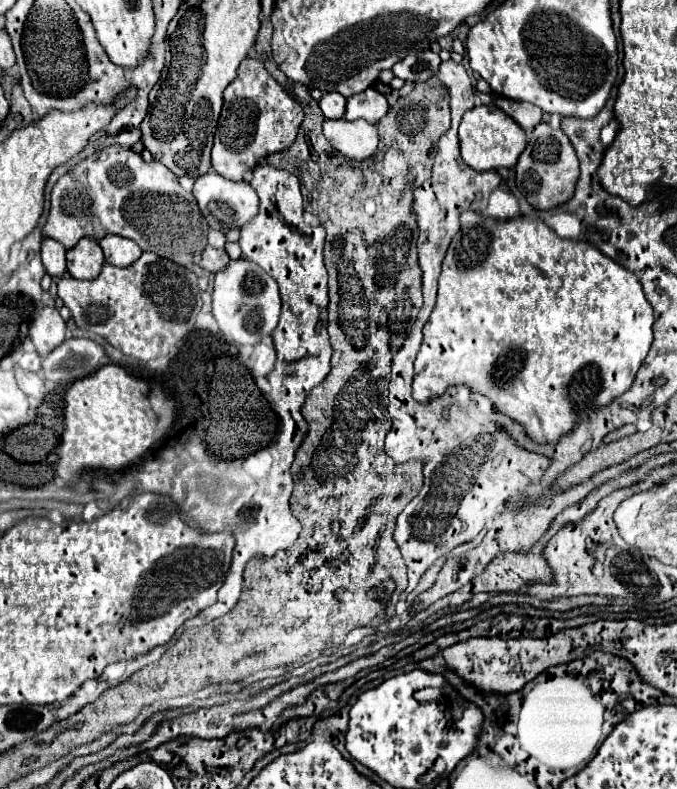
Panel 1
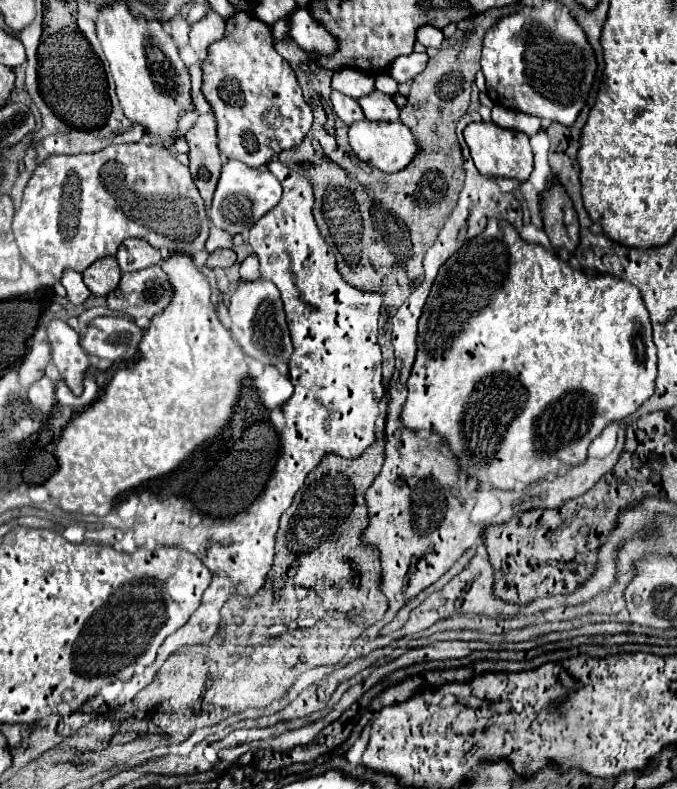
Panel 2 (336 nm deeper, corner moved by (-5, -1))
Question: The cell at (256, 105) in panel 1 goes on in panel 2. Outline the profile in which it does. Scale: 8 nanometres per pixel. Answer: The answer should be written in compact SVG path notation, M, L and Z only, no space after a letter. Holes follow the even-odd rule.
M236 12L234 16L230 16L230 18L226 20L226 32L224 32L224 36L222 36L218 42L214 42L214 44L208 48L208 56L206 56L206 60L202 62L202 72L204 72L204 76L202 76L202 92L204 92L206 100L210 102L210 106L212 106L212 110L214 110L214 116L216 116L216 122L218 122L218 140L220 140L218 148L220 148L220 152L222 152L226 158L240 160L240 162L244 162L244 164L250 166L250 168L260 168L260 166L268 164L270 158L276 156L276 154L280 154L282 150L288 150L288 148L298 146L298 144L304 140L304 136L308 134L308 130L310 130L310 126L312 126L312 108L306 104L306 100L304 100L304 96L302 96L302 90L300 90L300 86L298 86L298 82L296 82L294 70L292 70L290 64L274 50L270 26L264 24L262 20L258 20L254 14L250 14L250 12Z

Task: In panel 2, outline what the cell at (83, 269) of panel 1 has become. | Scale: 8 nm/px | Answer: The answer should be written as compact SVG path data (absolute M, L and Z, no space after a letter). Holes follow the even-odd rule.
M108 256L108 258L96 260L96 264L90 264L90 268L82 272L82 276L84 276L84 284L94 296L106 296L116 288L122 274L116 258Z

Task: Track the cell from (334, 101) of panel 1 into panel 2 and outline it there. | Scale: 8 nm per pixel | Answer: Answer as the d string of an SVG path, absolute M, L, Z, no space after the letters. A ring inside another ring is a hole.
M332 92L330 100L332 100L334 114L342 122L346 122L348 126L354 124L354 122L358 122L358 120L364 120L364 114L362 114L362 108L360 108L358 100L354 100L354 98L346 96L346 94L338 94L338 92Z

